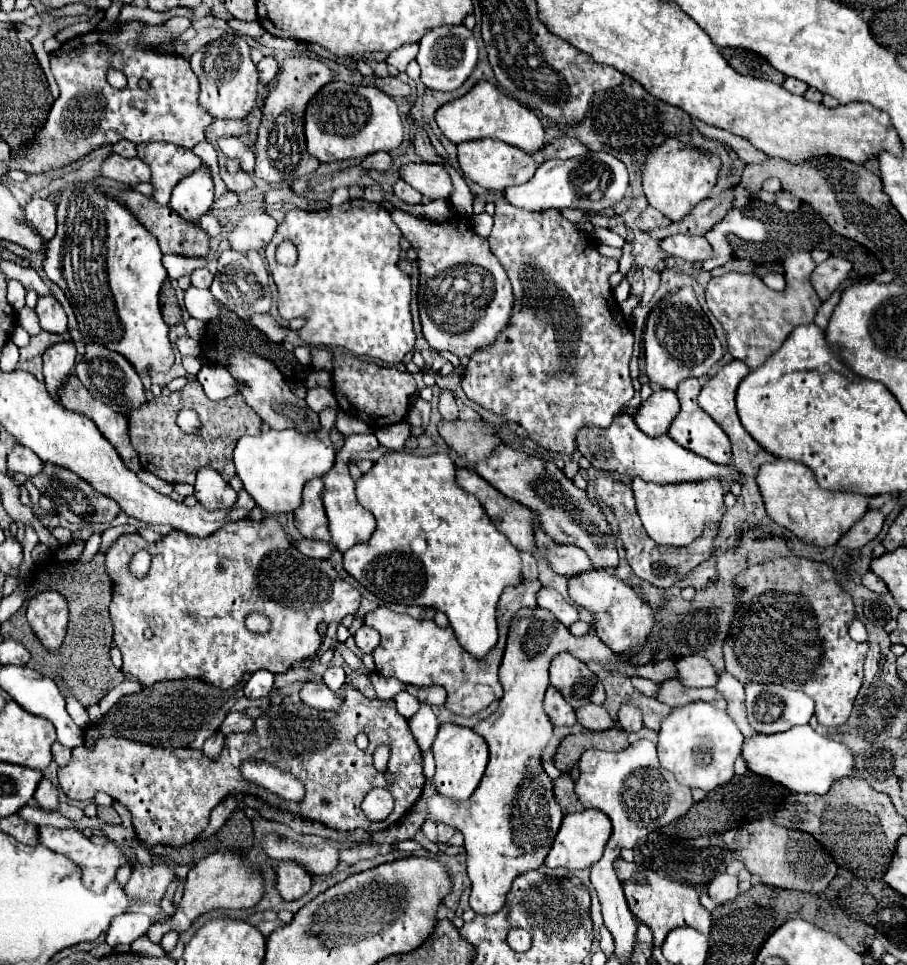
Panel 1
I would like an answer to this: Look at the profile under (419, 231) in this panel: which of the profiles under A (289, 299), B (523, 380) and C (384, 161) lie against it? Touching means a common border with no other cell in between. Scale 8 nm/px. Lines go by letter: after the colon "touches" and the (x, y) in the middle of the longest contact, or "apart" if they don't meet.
A: touches (395, 224)
B: touches (512, 292)
C: apart

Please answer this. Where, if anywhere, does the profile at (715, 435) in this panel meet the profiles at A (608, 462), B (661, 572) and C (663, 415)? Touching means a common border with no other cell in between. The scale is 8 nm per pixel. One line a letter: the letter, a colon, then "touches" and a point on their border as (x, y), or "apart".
A: touches (696, 453)
B: apart
C: touches (678, 411)

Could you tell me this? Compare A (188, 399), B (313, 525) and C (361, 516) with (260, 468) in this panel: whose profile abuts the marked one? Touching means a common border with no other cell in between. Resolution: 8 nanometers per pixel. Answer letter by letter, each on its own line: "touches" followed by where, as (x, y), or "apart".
A: touches (235, 446)
B: touches (303, 488)
C: touches (332, 467)

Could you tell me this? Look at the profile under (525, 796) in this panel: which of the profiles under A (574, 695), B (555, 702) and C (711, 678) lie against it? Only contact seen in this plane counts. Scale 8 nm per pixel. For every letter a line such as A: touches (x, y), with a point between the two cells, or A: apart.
A: touches (560, 653)
B: touches (545, 710)
C: touches (676, 668)

